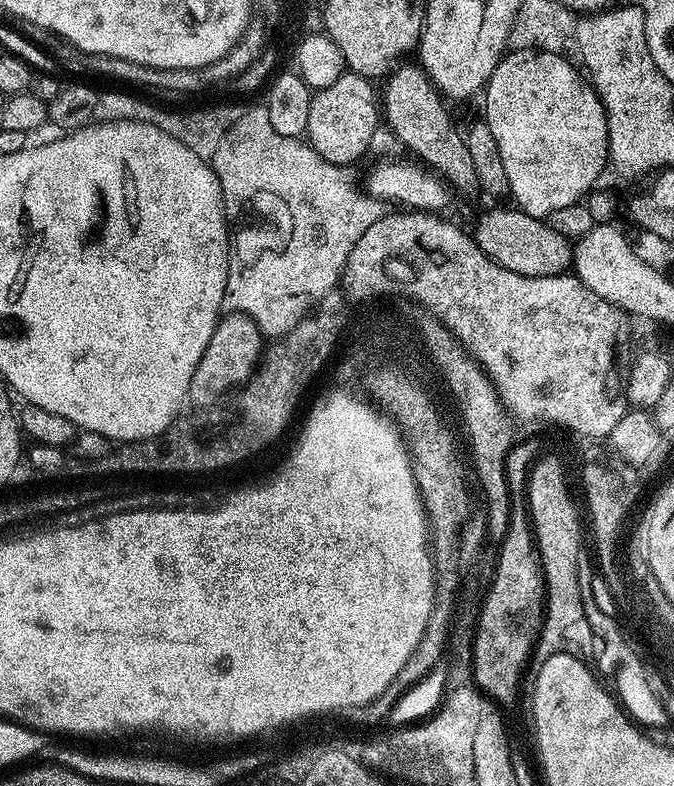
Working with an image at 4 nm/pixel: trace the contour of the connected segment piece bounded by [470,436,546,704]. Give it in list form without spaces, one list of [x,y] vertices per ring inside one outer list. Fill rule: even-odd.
[[[533,436],[517,442],[504,462],[509,491],[509,519],[495,573],[489,585],[489,589],[499,599],[494,608],[484,614],[477,655],[471,659],[473,668],[470,676],[475,687],[479,688],[489,701],[496,704],[502,700],[512,700],[515,696],[520,664],[523,664],[524,656],[536,647],[540,629],[544,626],[546,593],[543,568],[540,567],[540,554],[531,526],[530,510],[526,505],[531,467],[541,455],[537,440],[538,438]]]

